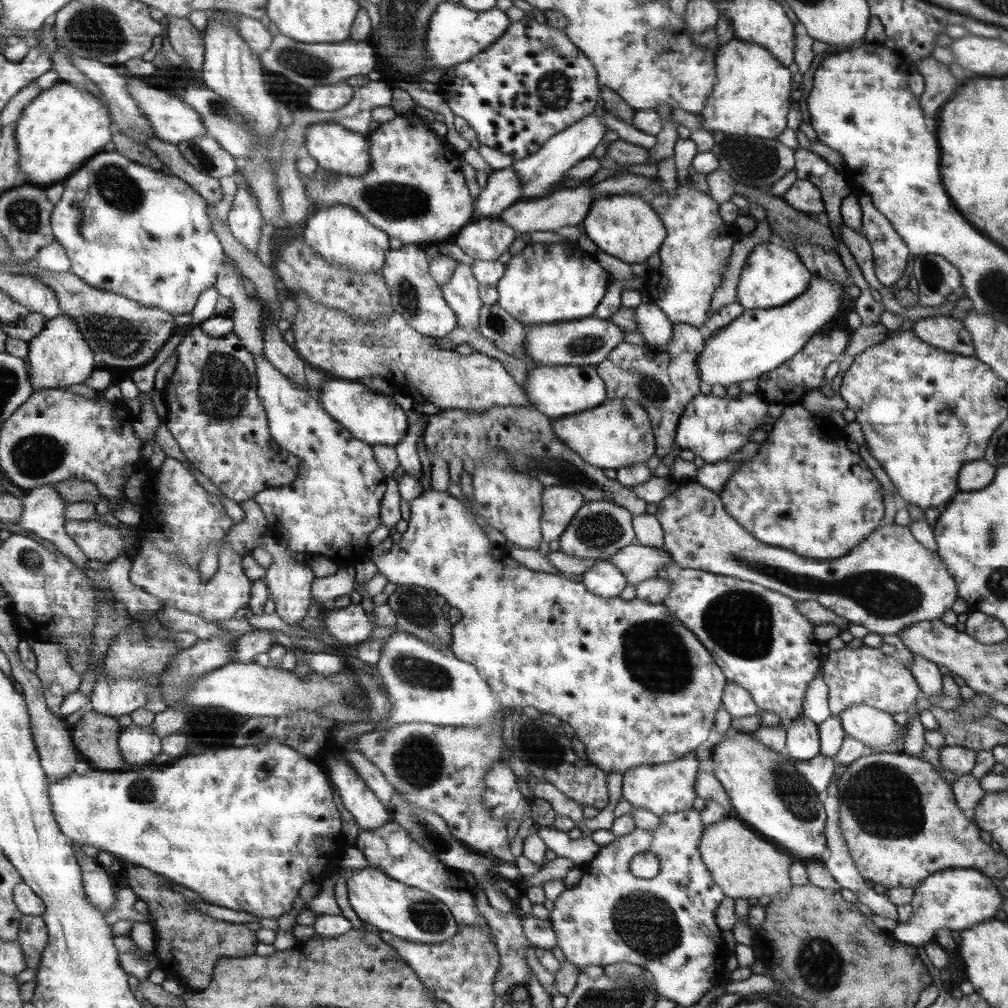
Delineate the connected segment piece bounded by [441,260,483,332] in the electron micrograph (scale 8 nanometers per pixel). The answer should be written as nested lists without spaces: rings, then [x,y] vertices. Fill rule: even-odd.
[[[456,260],[453,277],[441,289],[447,305],[457,316],[457,325],[466,332],[478,332],[477,322],[483,301],[471,267]]]

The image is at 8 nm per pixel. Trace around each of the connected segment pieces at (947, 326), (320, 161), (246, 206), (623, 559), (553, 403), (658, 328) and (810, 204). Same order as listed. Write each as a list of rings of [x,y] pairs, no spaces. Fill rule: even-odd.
[[[948,315],[917,319],[911,329],[926,344],[940,348],[946,352],[958,353],[962,356],[973,356],[971,336],[962,322]]]
[[[333,122],[332,124],[312,124],[306,130],[305,146],[308,154],[316,159],[318,166],[331,172],[359,177],[369,169],[371,156],[368,150],[367,134],[351,132],[343,125]]]
[[[239,173],[236,174],[236,184],[238,190],[227,218],[227,227],[244,248],[256,255],[264,220],[248,183]]]
[[[635,542],[608,560],[628,582],[636,585],[644,580],[656,579],[673,559],[664,548],[641,546]]]
[[[541,365],[534,367],[527,372],[523,389],[527,393],[531,406],[551,419],[599,407],[607,400],[607,385],[599,376],[596,365]]]
[[[653,302],[640,303],[633,308],[633,317],[638,333],[644,337],[646,345],[665,345],[674,336],[674,324],[664,311]]]
[[[797,179],[782,197],[790,206],[805,214],[811,213],[818,216],[825,214],[824,201],[820,190],[808,180]]]

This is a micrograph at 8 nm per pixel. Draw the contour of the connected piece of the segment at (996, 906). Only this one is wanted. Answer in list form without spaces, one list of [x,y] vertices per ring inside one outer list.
[[[947,868],[927,876],[920,881],[914,889],[914,896],[909,902],[912,911],[912,918],[906,923],[897,923],[897,927],[892,930],[893,937],[907,945],[913,947],[925,946],[934,943],[937,932],[942,928],[948,930],[965,931],[975,927],[977,924],[989,921],[1001,916],[1000,910],[1003,906],[1002,894],[996,890],[996,885],[992,883],[990,877],[979,869],[972,868]]]

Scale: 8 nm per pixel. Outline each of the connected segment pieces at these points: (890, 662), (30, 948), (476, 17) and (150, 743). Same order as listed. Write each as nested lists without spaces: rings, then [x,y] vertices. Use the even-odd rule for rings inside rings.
[[[862,645],[856,649],[843,649],[831,651],[825,656],[822,676],[826,681],[829,690],[829,707],[831,714],[838,716],[851,704],[865,704],[888,714],[907,712],[919,695],[922,693],[911,671],[899,661],[894,655],[884,654],[879,648]]]
[[[25,915],[18,942],[21,943],[32,970],[43,963],[44,953],[51,941],[50,935],[47,920],[43,916]]]
[[[452,1],[440,3],[427,26],[424,49],[432,67],[450,68],[467,63],[492,46],[506,31],[511,23],[506,13],[498,7],[476,12],[468,10],[462,3]]]
[[[132,723],[123,729],[121,747],[128,764],[138,768],[154,766],[154,758],[163,752],[163,737],[151,726],[137,726]]]

